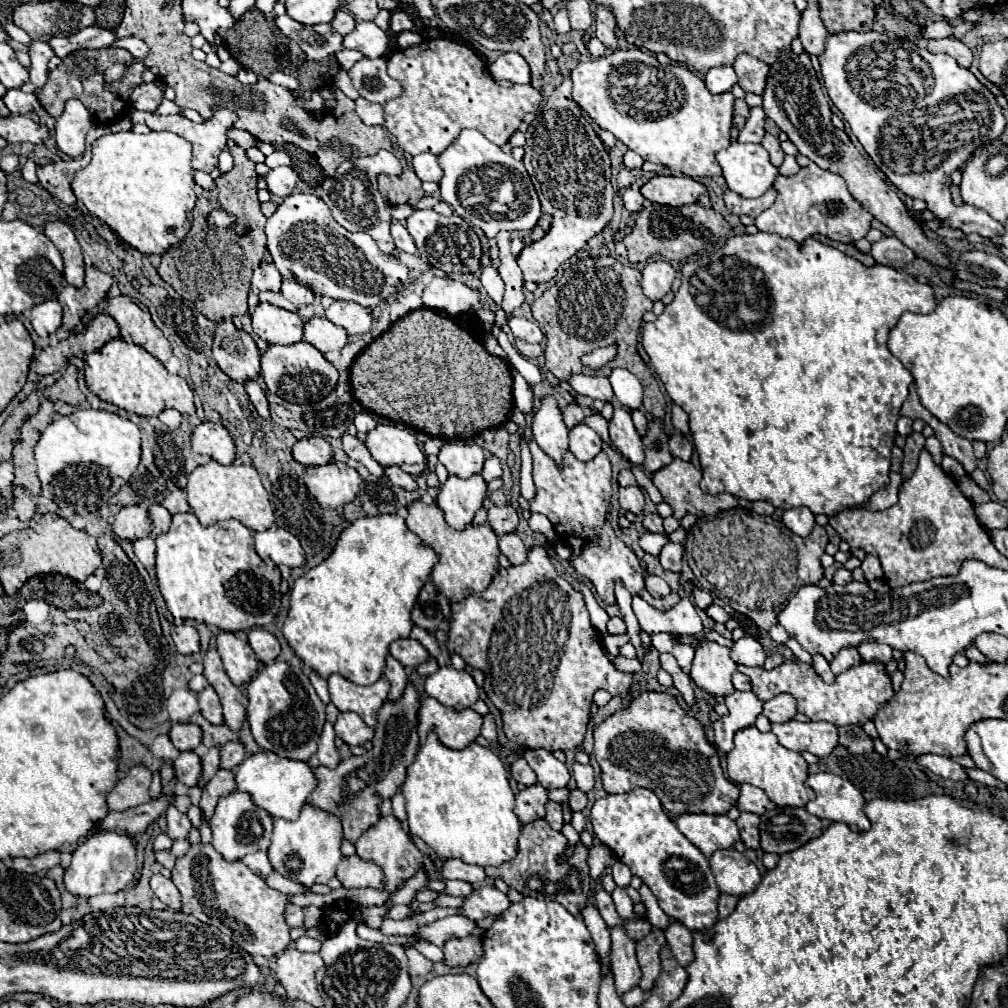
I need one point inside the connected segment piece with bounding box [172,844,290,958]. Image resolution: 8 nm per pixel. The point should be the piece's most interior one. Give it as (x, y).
(227, 895)

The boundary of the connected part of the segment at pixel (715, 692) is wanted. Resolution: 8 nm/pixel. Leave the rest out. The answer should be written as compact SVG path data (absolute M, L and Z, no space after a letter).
M702 642L696 650L690 678L694 684L712 698L724 698L734 692L732 674L736 664L730 658L730 650L716 642Z

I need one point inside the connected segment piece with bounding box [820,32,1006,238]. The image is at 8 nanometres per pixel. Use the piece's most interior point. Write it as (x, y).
(917, 131)

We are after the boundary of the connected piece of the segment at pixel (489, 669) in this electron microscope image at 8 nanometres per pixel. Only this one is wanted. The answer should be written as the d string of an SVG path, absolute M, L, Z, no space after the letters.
M532 548L528 552L528 562L510 566L504 578L500 568L484 592L452 604L448 652L462 656L468 666L484 672L482 688L490 702L500 710L504 734L522 748L544 748L548 752L578 748L588 726L592 694L604 688L612 696L620 696L626 694L632 684L632 674L616 670L602 652L600 636L590 624L582 594L556 574L544 548Z

